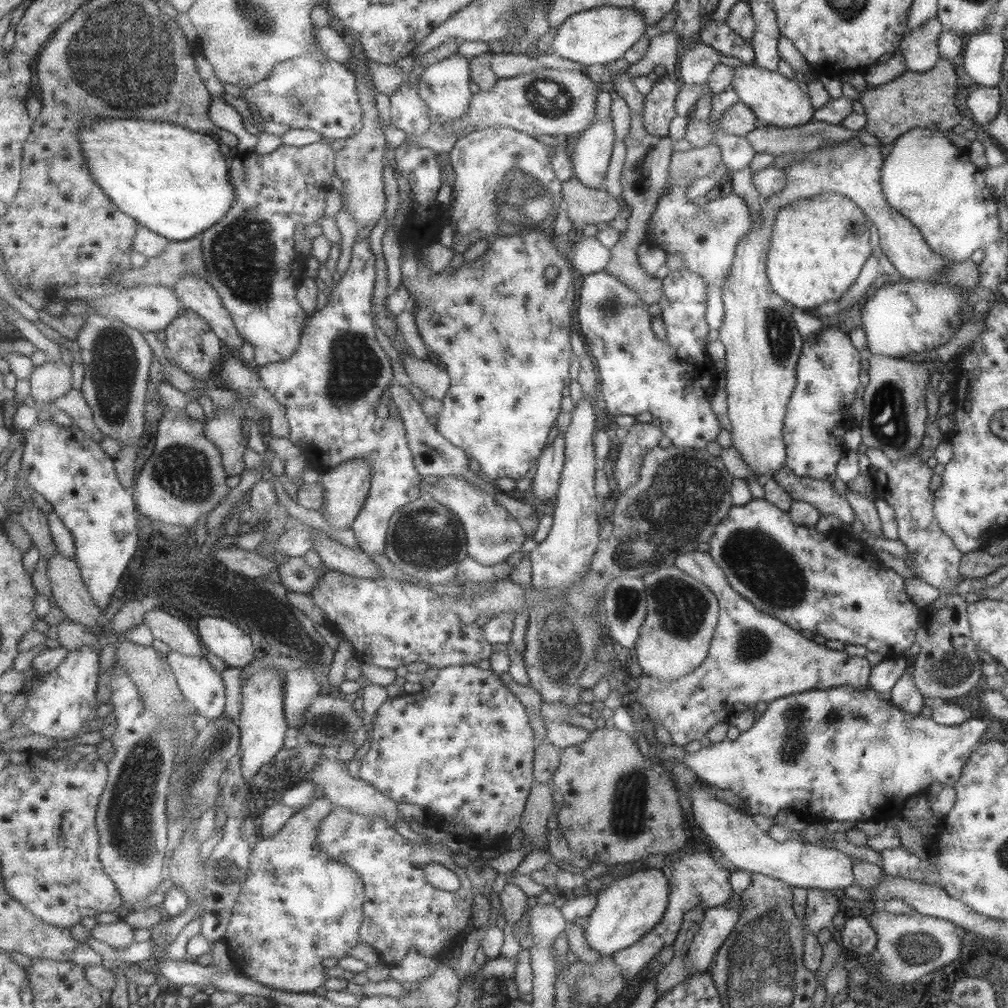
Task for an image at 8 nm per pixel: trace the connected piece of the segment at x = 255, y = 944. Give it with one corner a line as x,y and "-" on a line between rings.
321,796
320,798
313,800
308,807
301,808
276,836
267,839
261,838
261,840
255,844
250,861
251,871
249,872
247,882
245,882
245,885
243,886
238,903
235,905
231,924
229,925
229,930
224,939
227,941
229,949
231,950
233,961
238,967
237,970
247,975
247,977
251,977
251,979
269,987
294,993
314,993
319,990
319,987
323,987
325,982
327,982
323,960
327,958
333,958
336,960
346,958
347,956
350,956
349,953
351,952
351,949
358,946
361,942
359,941
359,931
361,931
363,921
366,918
364,908
365,903
367,902
366,889
362,884
362,877
347,864
343,864
337,860
330,860
330,857
327,857
327,854
322,852
320,841
318,840
323,820
326,820
327,816
330,816
330,813
334,808
335,805
333,801
329,800
327,797

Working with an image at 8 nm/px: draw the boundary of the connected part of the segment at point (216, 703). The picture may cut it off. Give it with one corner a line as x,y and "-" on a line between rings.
171,651
167,655
167,660
177,676
177,682
181,686
181,692
190,704
197,710
197,714
206,717
209,721
226,716
227,686
223,684
221,673
217,672
215,667
207,658
201,656
187,656
177,651

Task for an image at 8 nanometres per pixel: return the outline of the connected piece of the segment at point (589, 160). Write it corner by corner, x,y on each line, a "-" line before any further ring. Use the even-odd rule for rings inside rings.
611,118
597,121
580,136
571,157
573,172
579,181
598,189
606,175
615,141

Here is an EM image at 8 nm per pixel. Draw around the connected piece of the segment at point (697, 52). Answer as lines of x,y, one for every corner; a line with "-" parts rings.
699,40
687,51
680,53
676,71
677,80
680,84
689,86
705,85
711,70
717,64
725,64
733,68
743,63
738,58
721,54

